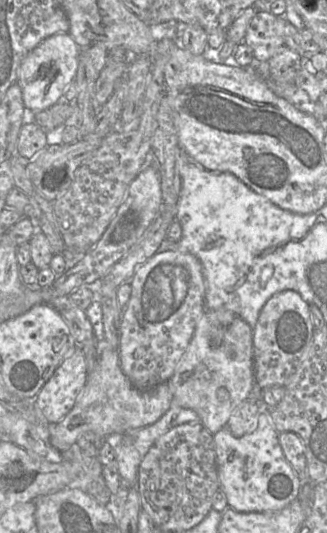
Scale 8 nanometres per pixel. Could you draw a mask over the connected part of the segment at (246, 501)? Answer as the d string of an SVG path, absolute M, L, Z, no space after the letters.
M257 401L259 415L255 429L236 438L224 427L213 434L219 490L225 495L227 508L239 513L276 512L297 499L300 481L285 459L279 443L279 433L269 416L263 401Z

